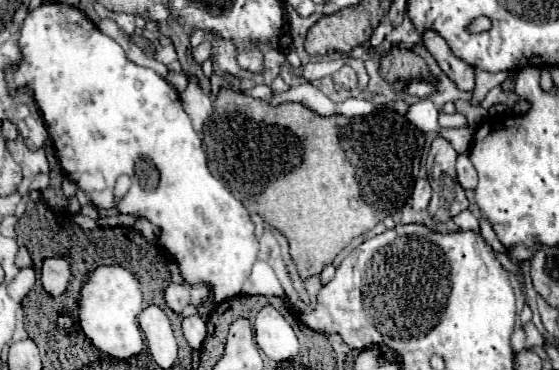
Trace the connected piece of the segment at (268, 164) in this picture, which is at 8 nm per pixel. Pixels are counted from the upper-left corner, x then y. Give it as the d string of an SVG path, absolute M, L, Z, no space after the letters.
M227 89L213 97L213 103L215 113L203 129L209 169L217 179L227 181L231 193L249 213L257 213L265 223L285 233L301 279L319 275L321 269L333 263L333 259L353 241L353 237L367 233L387 215L395 215L407 205L425 145L425 133L407 121L407 117L399 113L321 117L303 103L271 107L265 101Z

